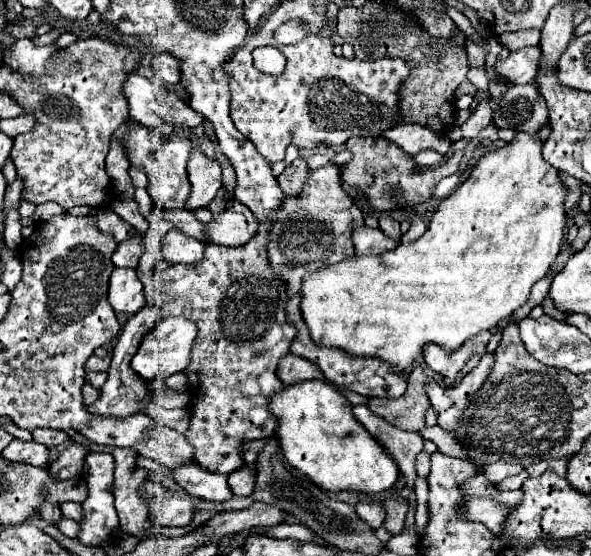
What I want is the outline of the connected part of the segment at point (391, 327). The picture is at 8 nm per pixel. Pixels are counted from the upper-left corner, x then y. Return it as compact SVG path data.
M519 131L511 143L507 143L507 145L495 149L495 151L487 151L477 161L477 165L473 167L469 179L465 183L461 183L451 193L451 197L441 201L441 205L437 207L437 211L433 213L433 217L429 221L427 231L415 243L411 243L411 245L401 243L395 251L383 253L383 257L375 257L375 255L357 257L355 255L351 261L343 261L339 265L331 265L331 267L319 269L317 273L307 275L303 279L301 311L303 311L303 319L305 319L305 323L311 331L313 341L317 345L323 345L323 347L345 349L347 353L355 353L359 357L379 357L379 359L391 363L397 371L405 371L421 355L421 351L427 343L437 343L443 349L451 351L451 349L457 349L459 345L463 345L463 341L467 337L473 337L483 329L491 329L493 325L501 323L505 317L511 317L513 311L519 309L527 301L531 287L539 279L543 279L545 273L549 271L553 259L559 253L559 247L561 247L561 241L563 241L563 235L565 235L565 225L567 225L567 215L565 215L565 207L563 207L563 201L565 201L563 179L561 179L559 171L543 159L541 147L543 147L543 141L541 141L539 135L527 135L527 133Z

